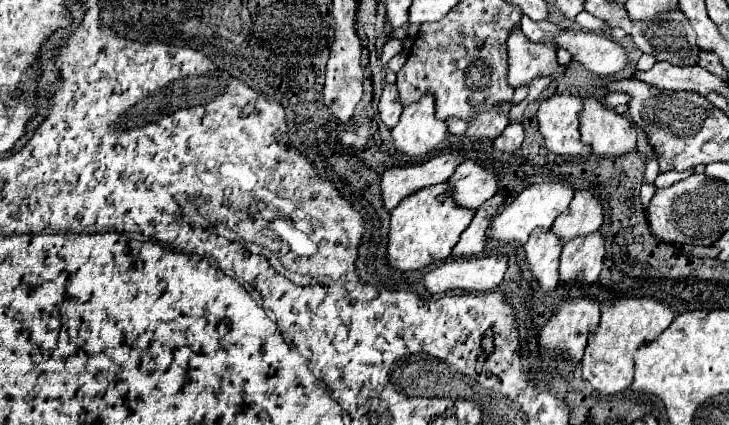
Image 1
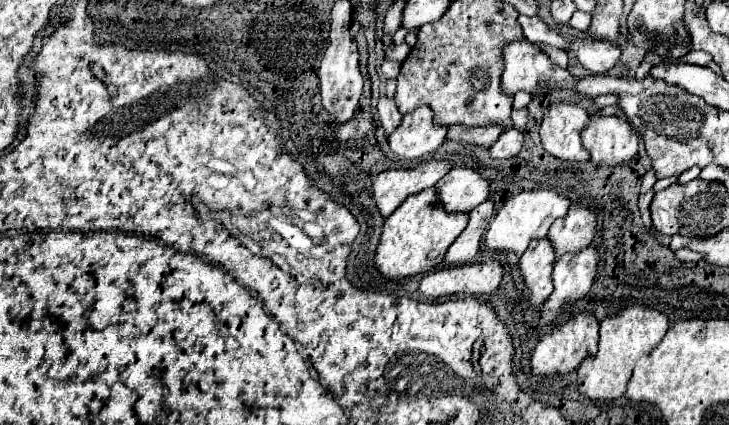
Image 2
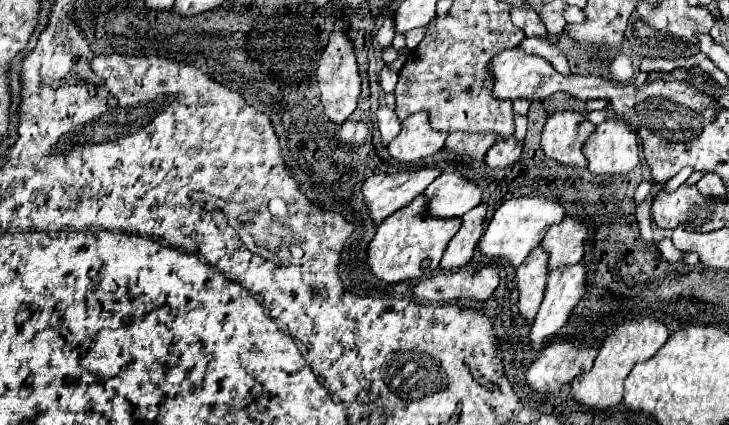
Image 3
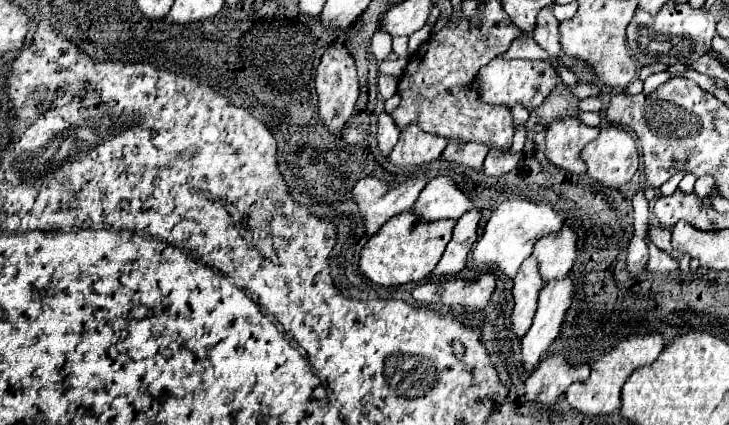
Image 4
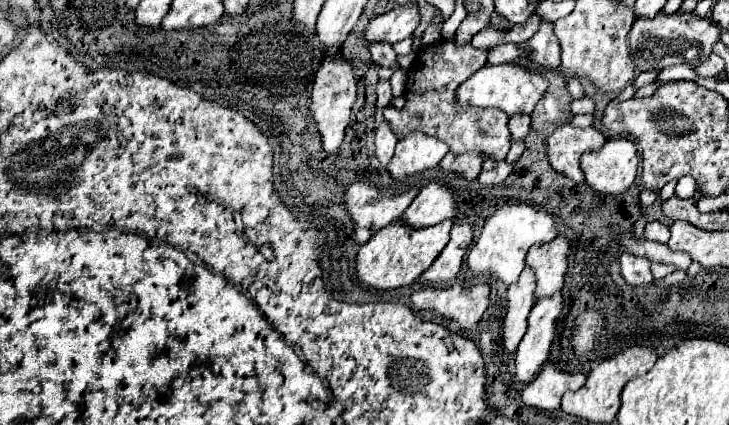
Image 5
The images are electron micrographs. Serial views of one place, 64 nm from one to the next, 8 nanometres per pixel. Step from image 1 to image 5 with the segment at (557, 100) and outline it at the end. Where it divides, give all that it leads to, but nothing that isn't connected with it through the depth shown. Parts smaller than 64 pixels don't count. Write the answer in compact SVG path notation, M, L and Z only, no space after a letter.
M558 126L554 134L548 138L548 160L552 168L576 184L584 182L584 174L580 170L580 156L588 150L596 150L604 146L606 136L596 128L576 130L572 126Z

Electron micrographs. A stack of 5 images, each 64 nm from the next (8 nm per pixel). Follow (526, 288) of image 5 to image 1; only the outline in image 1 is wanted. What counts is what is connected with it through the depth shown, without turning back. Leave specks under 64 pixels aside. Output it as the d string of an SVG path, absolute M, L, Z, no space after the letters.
M536 230L524 246L526 264L538 282L542 294L550 294L558 286L558 258L562 252L560 240L548 230Z

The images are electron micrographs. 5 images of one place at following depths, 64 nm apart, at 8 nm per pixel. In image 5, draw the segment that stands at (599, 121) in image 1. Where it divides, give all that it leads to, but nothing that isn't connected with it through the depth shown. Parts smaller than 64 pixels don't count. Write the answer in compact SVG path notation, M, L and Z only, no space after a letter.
M612 138L600 150L582 156L586 184L598 194L618 196L630 190L636 178L638 154L628 138Z

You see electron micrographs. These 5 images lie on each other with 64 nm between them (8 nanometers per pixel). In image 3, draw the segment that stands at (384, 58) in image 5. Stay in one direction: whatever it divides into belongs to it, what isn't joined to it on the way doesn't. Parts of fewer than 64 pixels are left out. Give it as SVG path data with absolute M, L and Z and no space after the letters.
M386 18L382 28L376 32L374 36L374 42L380 46L380 50L384 52L390 44L392 44L392 38L394 38L394 26L392 26L392 18Z

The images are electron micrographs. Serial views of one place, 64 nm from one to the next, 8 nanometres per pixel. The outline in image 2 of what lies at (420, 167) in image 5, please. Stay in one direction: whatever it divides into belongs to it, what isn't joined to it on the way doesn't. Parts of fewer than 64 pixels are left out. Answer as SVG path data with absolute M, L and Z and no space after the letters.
M420 106L402 118L400 128L388 138L388 144L398 158L416 160L436 152L444 140L446 128L432 124L432 110Z

